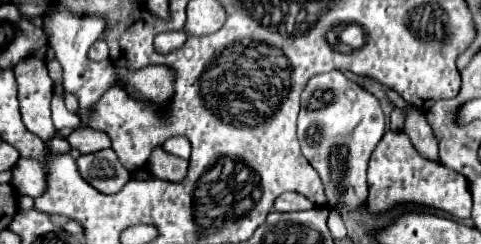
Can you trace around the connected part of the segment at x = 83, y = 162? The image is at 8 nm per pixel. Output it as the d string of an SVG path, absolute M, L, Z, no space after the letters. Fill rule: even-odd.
M113 149L81 155L77 169L81 177L101 193L117 193L129 181L129 171L119 163Z

